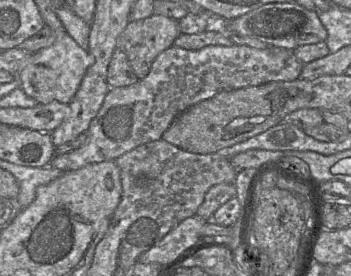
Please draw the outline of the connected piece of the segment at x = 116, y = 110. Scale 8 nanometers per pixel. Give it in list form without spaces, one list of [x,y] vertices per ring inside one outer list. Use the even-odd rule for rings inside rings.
[[[234,44],[187,50],[172,45],[155,58],[144,78],[129,86],[110,88],[87,130],[88,141],[72,152],[55,155],[49,165],[66,172],[88,164],[115,160],[141,144],[162,139],[175,118],[190,106],[221,91],[293,81],[300,76],[303,66],[293,50],[279,47],[256,49]]]

